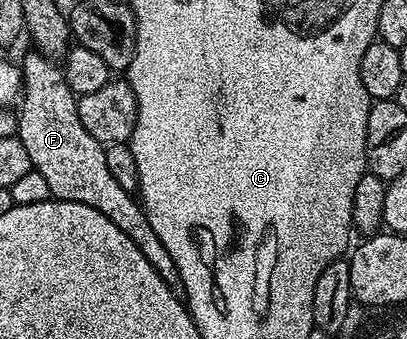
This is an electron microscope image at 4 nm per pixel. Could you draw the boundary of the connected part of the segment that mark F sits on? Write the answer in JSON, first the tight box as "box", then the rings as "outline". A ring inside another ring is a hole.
{"box":[17,48,186,299],"outline":[[[31,48],[28,51],[21,61],[22,93],[17,109],[17,136],[21,144],[25,144],[25,152],[29,152],[33,169],[41,172],[49,183],[51,198],[89,204],[89,208],[97,208],[101,216],[109,216],[109,220],[141,248],[141,256],[153,264],[157,276],[165,280],[173,296],[186,299],[181,272],[177,272],[173,256],[169,256],[165,244],[161,244],[157,232],[153,232],[136,195],[113,180],[113,172],[109,172],[109,163],[105,161],[104,146],[85,132],[85,124],[81,124],[81,116],[77,116],[77,95],[69,88],[62,65],[56,59],[47,58],[40,50]]]}

